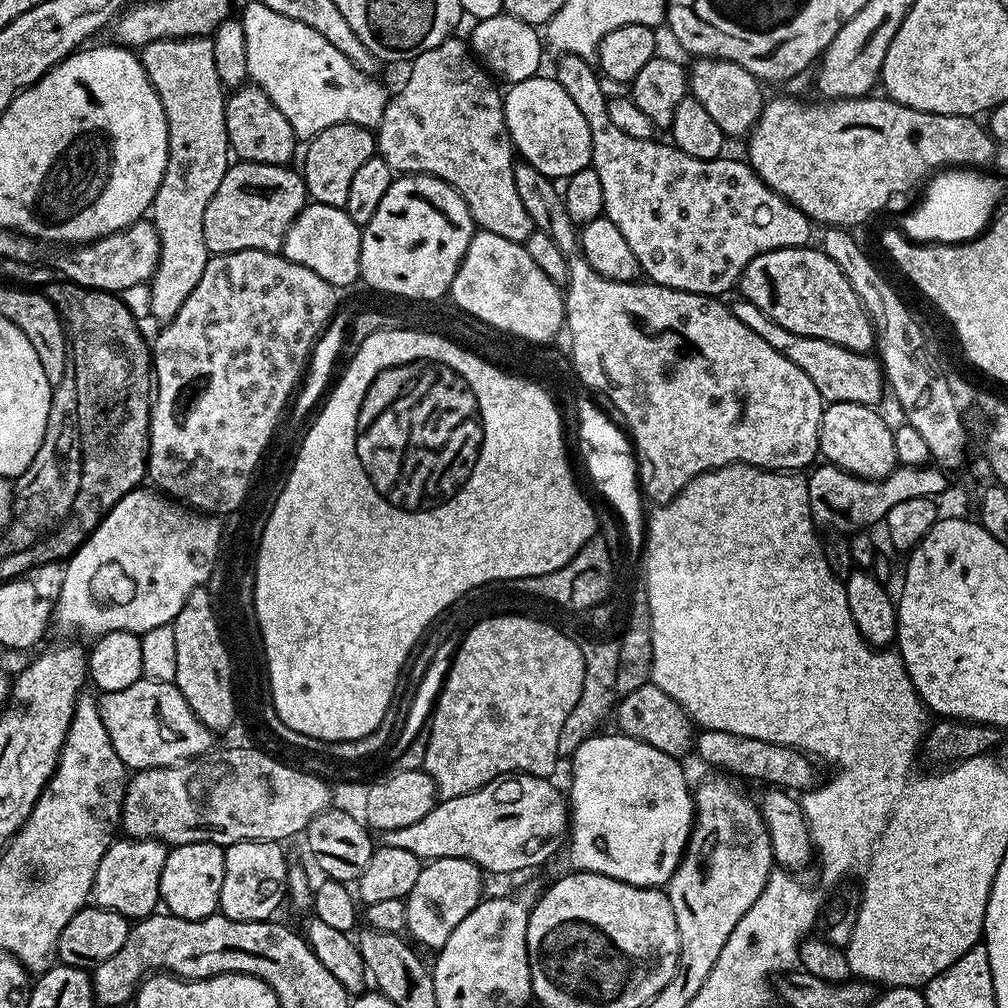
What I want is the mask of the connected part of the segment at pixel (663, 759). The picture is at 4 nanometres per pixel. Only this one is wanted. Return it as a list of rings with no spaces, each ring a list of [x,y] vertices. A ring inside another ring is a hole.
[[[623,734],[616,736],[588,736],[576,747],[570,757],[572,764],[572,796],[570,792],[570,835],[566,840],[566,853],[568,852],[568,868],[577,872],[593,872],[602,874],[606,878],[614,878],[618,882],[626,882],[630,886],[639,888],[660,888],[667,885],[680,860],[684,857],[684,849],[688,847],[688,838],[692,835],[694,827],[694,792],[688,788],[688,780],[684,777],[684,768],[679,759],[670,754],[662,754],[662,750],[654,750],[654,746],[646,746],[646,742],[638,742],[634,738]]]

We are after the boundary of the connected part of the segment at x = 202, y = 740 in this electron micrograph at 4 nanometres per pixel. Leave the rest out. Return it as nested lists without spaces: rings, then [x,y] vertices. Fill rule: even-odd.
[[[142,678],[126,690],[114,690],[99,697],[100,717],[114,742],[114,751],[125,768],[141,772],[147,768],[165,768],[207,756],[213,751],[214,733],[190,710],[186,698],[173,682]]]

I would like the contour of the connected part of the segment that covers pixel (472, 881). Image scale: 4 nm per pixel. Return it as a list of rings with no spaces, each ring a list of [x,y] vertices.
[[[438,858],[427,861],[420,869],[418,882],[414,882],[414,890],[410,890],[404,900],[408,919],[407,935],[421,949],[439,950],[446,938],[454,934],[454,926],[458,926],[458,922],[462,922],[462,918],[466,918],[466,914],[470,914],[470,910],[480,904],[485,895],[484,879],[486,876],[481,868],[466,858]]]

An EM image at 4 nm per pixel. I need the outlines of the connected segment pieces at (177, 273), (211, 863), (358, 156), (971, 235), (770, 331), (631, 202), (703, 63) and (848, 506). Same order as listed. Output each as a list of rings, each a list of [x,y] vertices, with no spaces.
[[[186,36],[182,40],[155,40],[143,45],[139,57],[148,75],[148,81],[160,96],[168,123],[166,170],[162,174],[162,182],[154,194],[150,209],[150,219],[160,239],[158,266],[150,281],[151,319],[167,322],[174,318],[174,314],[178,314],[178,310],[182,310],[182,302],[186,302],[186,298],[190,298],[191,292],[194,291],[194,286],[198,286],[198,281],[202,279],[202,270],[206,270],[210,259],[206,234],[202,234],[202,218],[206,218],[206,206],[210,206],[210,198],[214,198],[214,190],[218,190],[230,166],[224,109],[226,89],[220,81],[217,67],[214,66],[214,46],[209,37]]]
[[[202,842],[201,844],[178,844],[169,851],[166,866],[162,868],[160,898],[163,907],[173,916],[181,916],[187,920],[201,920],[217,911],[222,890],[222,874],[224,873],[224,848],[218,844]]]
[[[357,124],[330,126],[317,136],[311,137],[307,144],[302,175],[309,197],[315,203],[344,209],[354,173],[362,167],[362,162],[369,160],[376,152],[376,138],[373,129],[363,128]]]
[[[951,168],[939,171],[925,185],[926,192],[920,204],[900,222],[901,231],[908,239],[917,243],[965,243],[976,239],[993,219],[996,206],[1004,194],[1004,184],[1001,177],[980,174],[972,168]]]
[[[736,298],[736,301],[731,301],[730,307],[732,313],[738,318],[738,322],[742,322],[742,326],[750,326],[750,330],[754,330],[754,334],[758,334],[758,338],[770,342],[770,346],[774,346],[774,350],[778,350],[778,354],[782,354],[786,358],[790,358],[790,362],[794,362],[794,366],[798,366],[798,370],[802,370],[802,374],[806,374],[806,378],[810,378],[810,382],[814,382],[814,386],[818,386],[818,394],[825,402],[833,404],[850,402],[851,404],[876,406],[879,405],[879,400],[886,396],[884,370],[875,355],[851,352],[849,348],[843,348],[829,340],[819,340],[818,338],[794,334],[790,330],[778,326],[778,322],[770,320],[766,313],[758,310],[758,306],[754,306],[749,300],[743,298]]]
[[[565,55],[557,60],[560,61],[556,64],[554,79],[560,83],[562,90],[566,90],[566,94],[570,94],[590,130],[590,166],[602,182],[604,215],[618,226],[622,238],[626,238],[626,246],[630,246],[630,250],[634,250],[634,258],[638,258],[641,273],[651,283],[720,298],[725,295],[723,292],[731,288],[733,291],[739,285],[740,276],[754,257],[779,248],[802,248],[809,243],[813,221],[791,202],[781,198],[773,188],[766,186],[751,164],[743,159],[703,160],[686,154],[671,143],[659,144],[656,138],[630,138],[630,134],[618,130],[618,126],[610,122],[608,98],[602,94],[599,85],[601,73],[594,67],[593,61],[583,56]]]
[[[700,58],[693,64],[696,65],[687,73],[691,96],[698,102],[702,102],[706,114],[710,114],[710,118],[714,118],[714,122],[718,122],[725,137],[747,137],[751,133],[752,127],[758,122],[760,111],[763,110],[766,103],[766,96],[760,93],[761,81],[750,75],[742,66],[729,60]]]
[[[821,463],[813,467],[806,476],[812,522],[821,529],[833,528],[831,531],[836,534],[863,532],[869,527],[867,524],[879,525],[883,522],[886,514],[890,514],[890,510],[894,510],[898,502],[906,502],[909,498],[939,497],[940,493],[950,487],[950,480],[943,475],[947,476],[936,466],[897,466],[883,480],[867,480],[842,470],[836,464]]]

